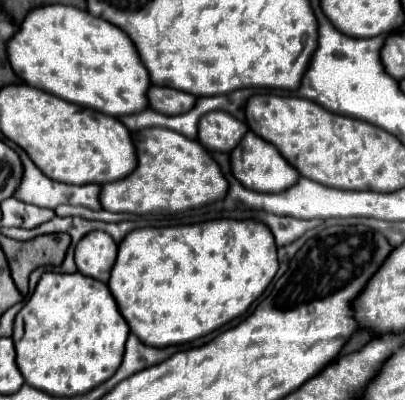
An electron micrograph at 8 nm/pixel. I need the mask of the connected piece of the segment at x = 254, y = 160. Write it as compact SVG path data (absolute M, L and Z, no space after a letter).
M248 131L238 143L238 147L230 151L230 167L232 167L232 175L252 191L278 193L292 187L298 181L298 171L294 171L294 167L290 167L290 163L286 163L286 159L278 155L278 149L266 143L264 139L258 139L258 135L254 135L252 131Z

